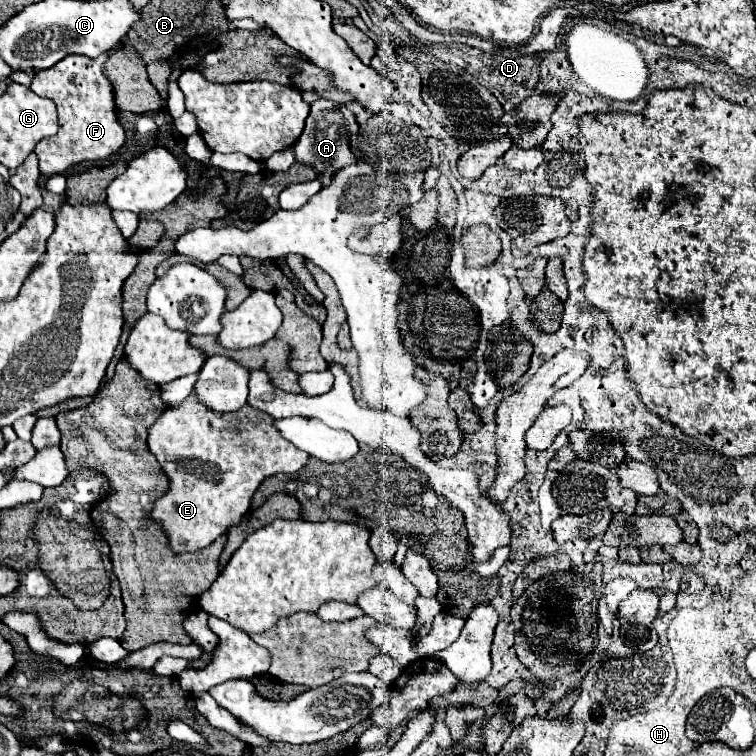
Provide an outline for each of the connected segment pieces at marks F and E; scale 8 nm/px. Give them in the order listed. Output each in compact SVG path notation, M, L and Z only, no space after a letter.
M113 50L103 52L99 58L87 58L79 54L69 54L55 66L35 72L31 90L35 94L47 96L57 104L59 112L59 132L51 138L43 138L35 148L39 156L39 170L43 176L57 176L81 162L109 160L125 144L125 130L117 118L115 92L111 80L105 76L105 62L111 58Z
M187 396L177 408L167 408L155 420L155 424L149 428L147 446L169 480L165 494L153 502L151 518L163 530L169 540L169 548L175 554L197 552L215 542L219 536L227 534L227 530L237 526L247 514L251 496L263 478L279 472L297 472L309 458L309 454L297 450L291 442L281 438L277 430L273 430L273 418L269 418L269 414L261 414L261 410L257 412L247 404L245 410L239 410L237 414L221 416L205 410L205 406L197 406L193 396Z

